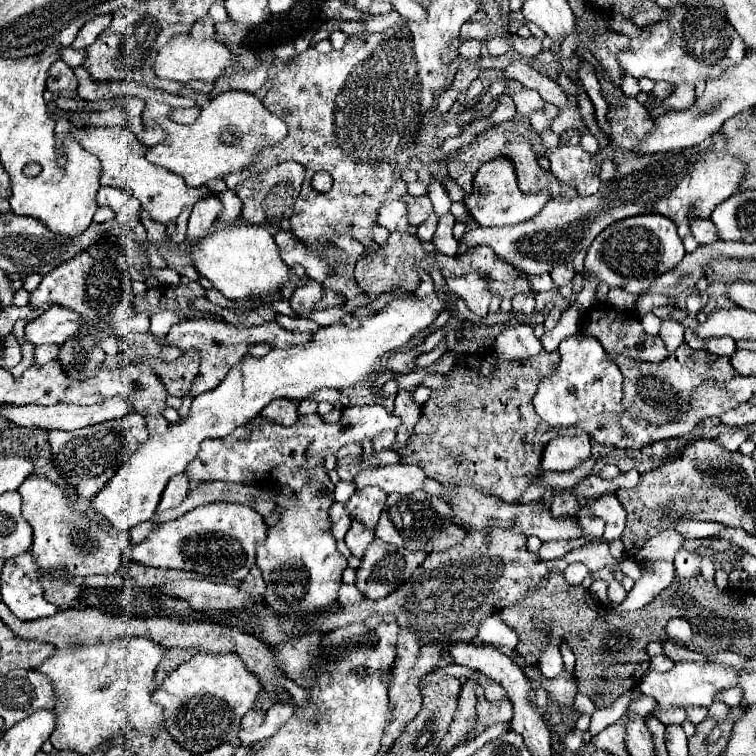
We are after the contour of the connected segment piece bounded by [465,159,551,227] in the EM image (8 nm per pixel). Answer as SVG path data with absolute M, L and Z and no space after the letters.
M495 159L485 163L473 181L473 193L467 197L467 209L473 215L473 219L483 225L483 227L495 227L495 225L517 225L527 219L533 219L545 203L551 199L551 193L541 191L541 193L521 193L517 189L517 179L515 179L515 169L511 167L509 159Z

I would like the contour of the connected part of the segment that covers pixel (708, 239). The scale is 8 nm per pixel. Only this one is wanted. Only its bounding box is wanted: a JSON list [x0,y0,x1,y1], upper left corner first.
[689,217,717,243]

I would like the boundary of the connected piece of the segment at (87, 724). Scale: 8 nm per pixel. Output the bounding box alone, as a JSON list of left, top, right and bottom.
[37,637,163,755]

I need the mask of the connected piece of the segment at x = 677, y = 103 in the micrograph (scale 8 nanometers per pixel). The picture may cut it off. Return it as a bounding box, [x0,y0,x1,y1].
[661,83,695,111]

